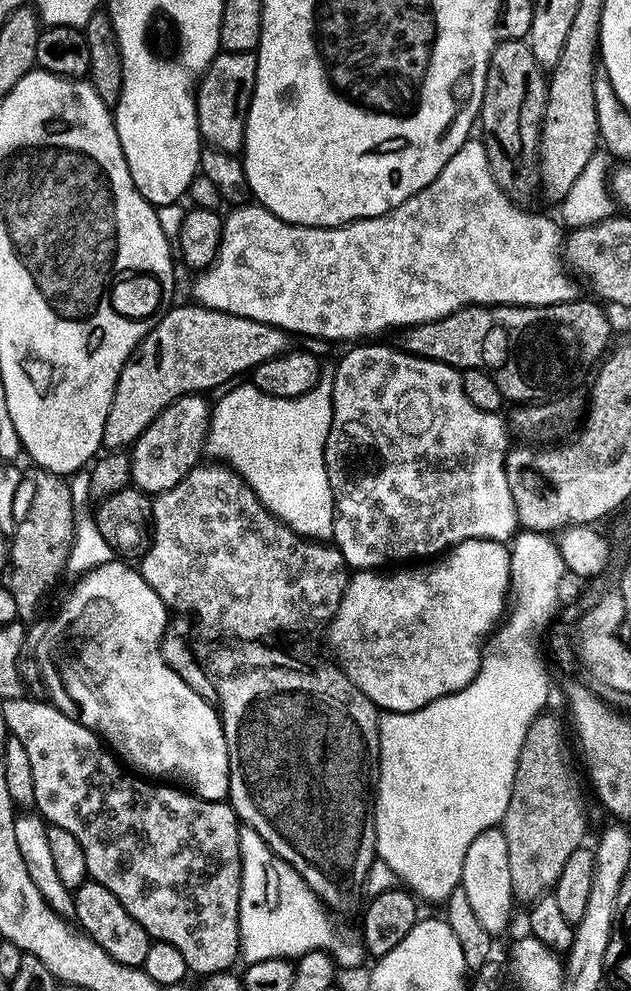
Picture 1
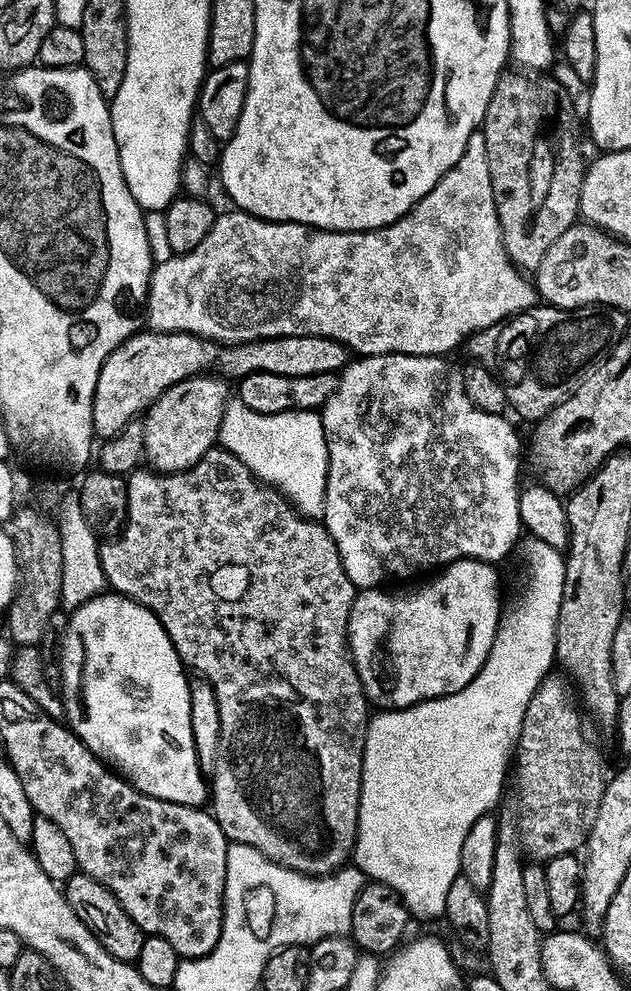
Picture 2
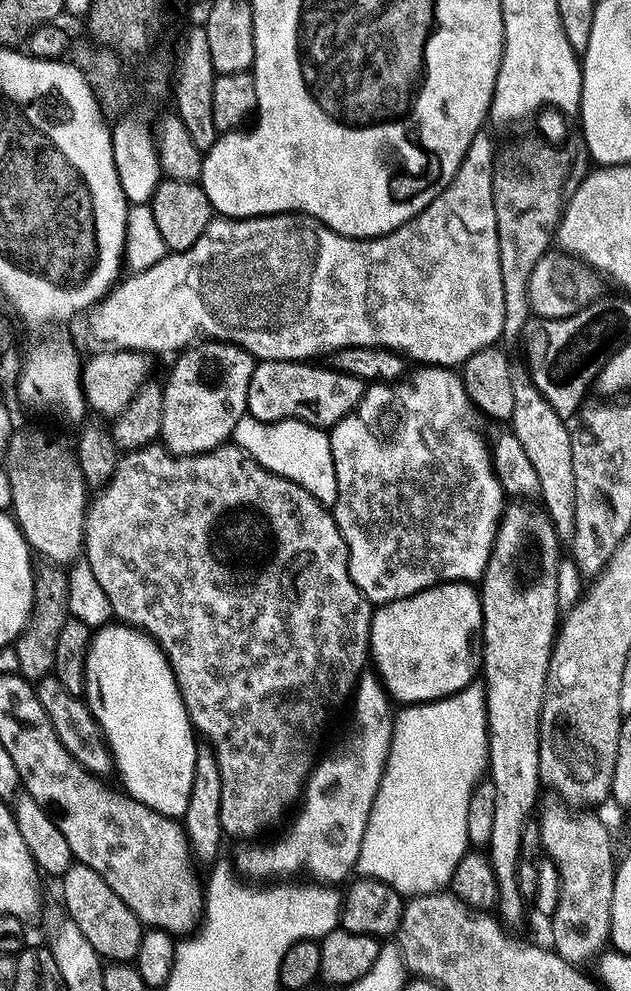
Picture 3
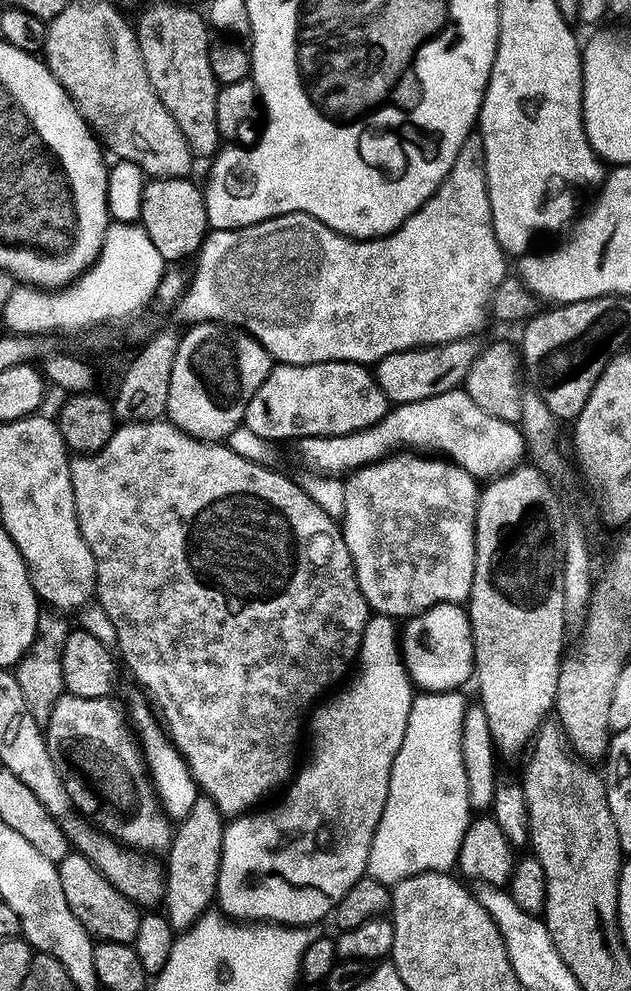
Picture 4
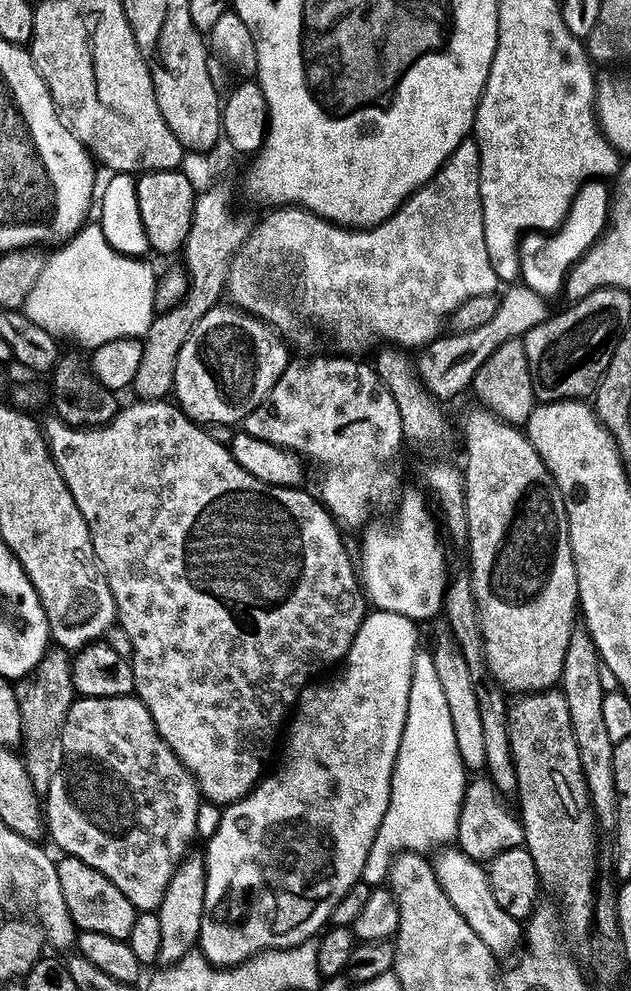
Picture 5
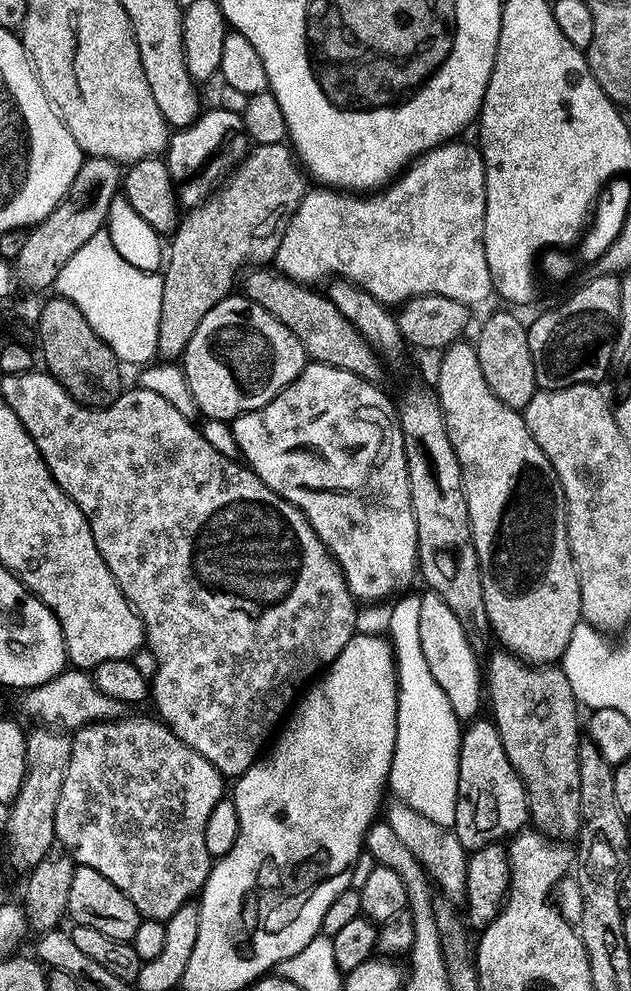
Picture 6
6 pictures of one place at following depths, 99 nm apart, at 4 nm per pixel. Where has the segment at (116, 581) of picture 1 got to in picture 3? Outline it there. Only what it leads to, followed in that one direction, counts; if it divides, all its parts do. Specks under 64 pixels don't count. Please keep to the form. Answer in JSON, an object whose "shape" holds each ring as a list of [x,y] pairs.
{"shape":[[[108,622],[91,633],[88,652],[85,654],[84,689],[82,699],[92,711],[108,749],[112,752],[115,771],[120,772],[123,791],[138,802],[158,810],[158,814],[182,818],[186,814],[186,802],[190,802],[190,786],[194,782],[194,762],[198,736],[188,719],[188,711],[182,702],[182,694],[168,659],[159,644],[128,624]]]}

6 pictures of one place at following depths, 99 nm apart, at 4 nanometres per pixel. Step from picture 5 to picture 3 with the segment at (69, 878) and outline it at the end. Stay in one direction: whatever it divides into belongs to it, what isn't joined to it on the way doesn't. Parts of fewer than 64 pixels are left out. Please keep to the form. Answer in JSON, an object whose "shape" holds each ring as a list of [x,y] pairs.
{"shape":[[[72,863],[64,875],[59,877],[60,896],[64,899],[64,908],[67,919],[78,926],[81,934],[86,937],[86,942],[94,946],[94,950],[101,958],[108,962],[132,962],[138,954],[138,946],[142,946],[142,938],[146,931],[140,919],[106,886],[106,881],[99,876],[90,866]]]}

